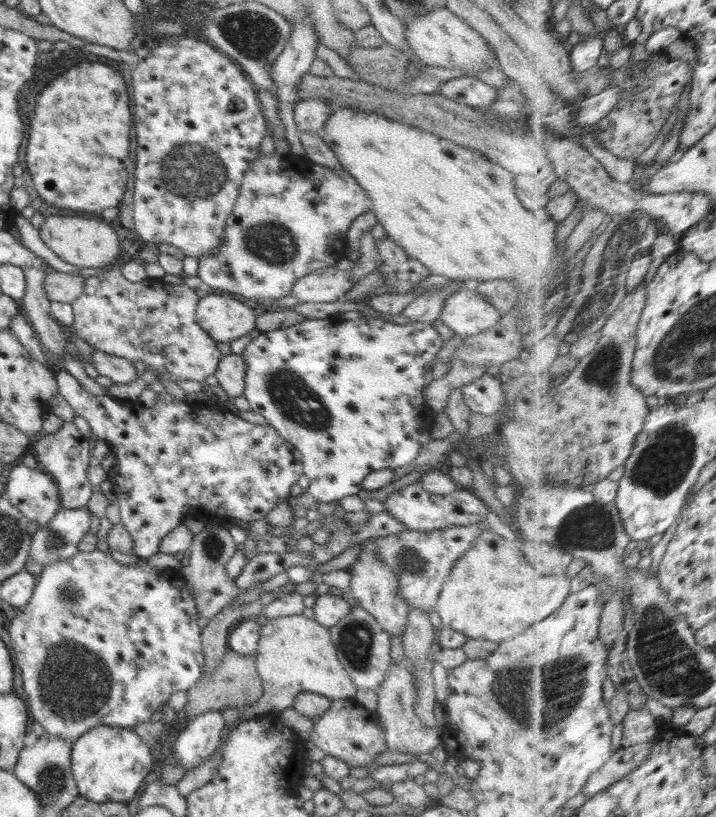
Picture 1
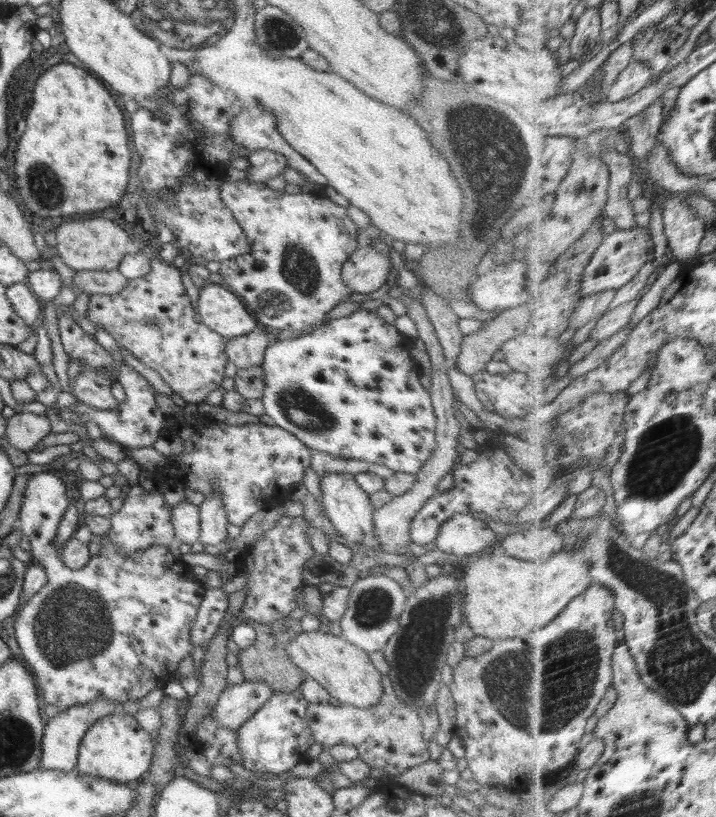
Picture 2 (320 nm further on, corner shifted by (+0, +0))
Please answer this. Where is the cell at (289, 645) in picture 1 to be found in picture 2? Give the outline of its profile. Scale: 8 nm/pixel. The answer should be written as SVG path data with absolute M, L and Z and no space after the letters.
M304 631L290 640L286 650L291 661L302 670L305 676L316 680L330 693L330 696L337 698L340 703L370 708L381 701L383 691L387 689L387 686L381 682L383 676L368 658L368 653L331 633Z

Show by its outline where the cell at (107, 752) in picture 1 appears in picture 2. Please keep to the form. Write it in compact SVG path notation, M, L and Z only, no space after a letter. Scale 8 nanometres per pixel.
M114 712L95 721L82 737L76 770L83 775L96 775L117 783L136 784L150 770L153 748L151 736L132 715Z

